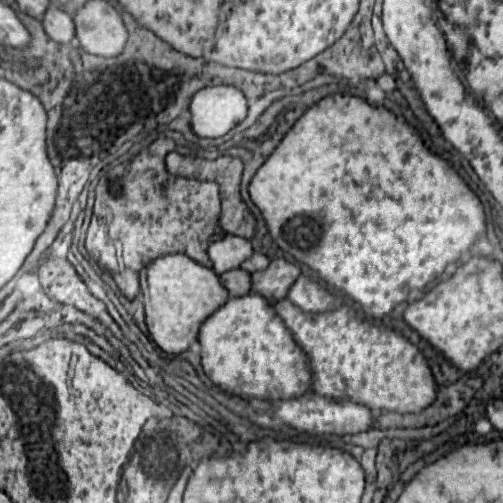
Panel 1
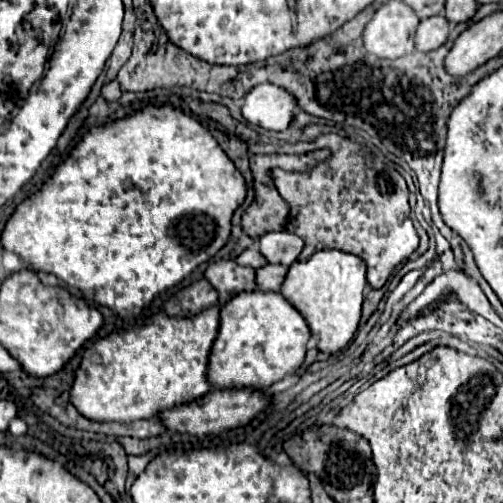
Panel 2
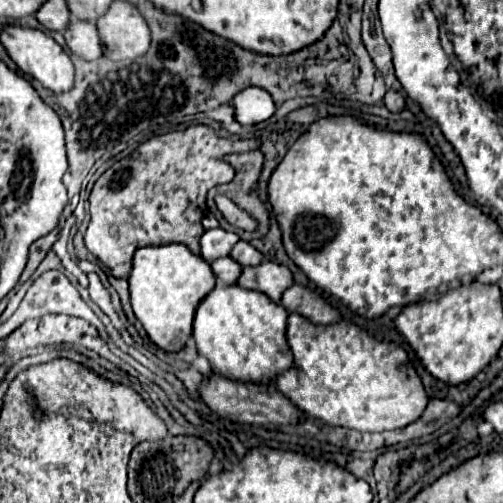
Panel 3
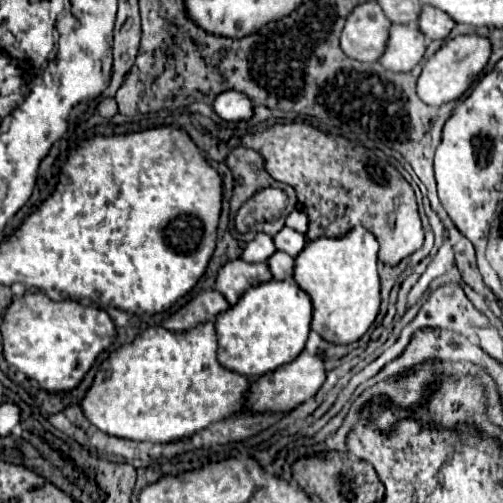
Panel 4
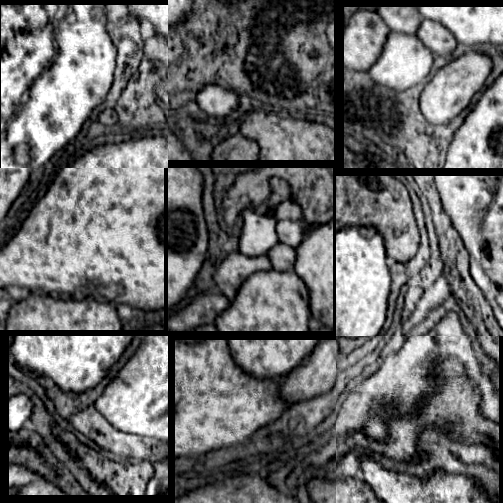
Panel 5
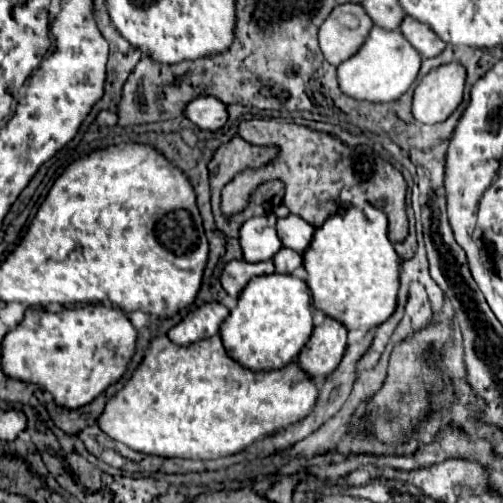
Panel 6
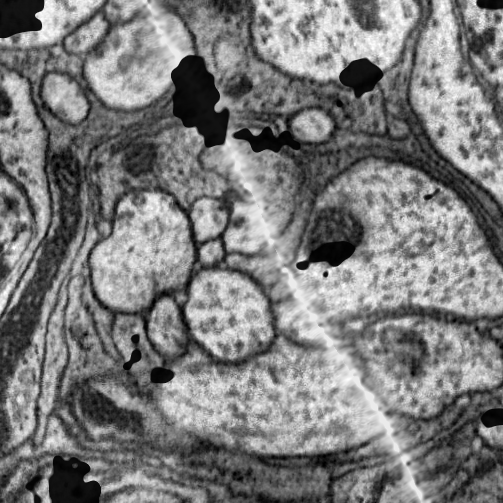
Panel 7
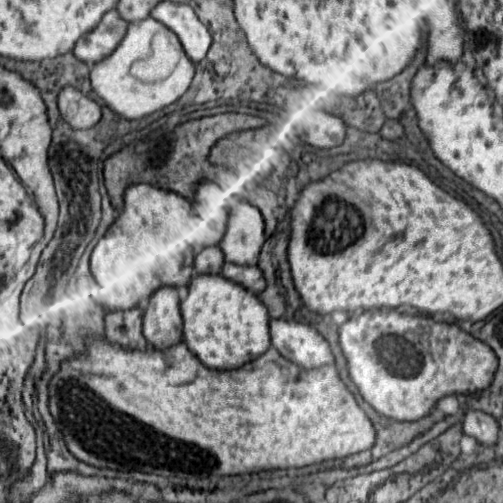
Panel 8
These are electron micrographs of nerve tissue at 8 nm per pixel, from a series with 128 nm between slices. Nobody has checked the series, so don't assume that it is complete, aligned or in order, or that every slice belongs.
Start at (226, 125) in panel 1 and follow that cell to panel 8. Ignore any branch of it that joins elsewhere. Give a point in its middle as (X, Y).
(319, 129)

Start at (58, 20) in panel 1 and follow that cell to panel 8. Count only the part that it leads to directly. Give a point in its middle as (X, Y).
(149, 71)

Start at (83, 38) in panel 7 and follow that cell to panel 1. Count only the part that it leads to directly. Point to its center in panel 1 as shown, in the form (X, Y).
(33, 1)

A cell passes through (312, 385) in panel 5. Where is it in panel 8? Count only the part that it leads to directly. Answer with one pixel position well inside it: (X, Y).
(162, 318)

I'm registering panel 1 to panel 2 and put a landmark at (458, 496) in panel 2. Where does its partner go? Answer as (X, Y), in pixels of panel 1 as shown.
(44, 496)

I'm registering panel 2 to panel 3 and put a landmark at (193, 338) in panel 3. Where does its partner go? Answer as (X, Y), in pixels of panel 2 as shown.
(309, 338)

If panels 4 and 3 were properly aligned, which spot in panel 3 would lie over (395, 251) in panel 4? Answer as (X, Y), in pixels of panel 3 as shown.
(107, 251)

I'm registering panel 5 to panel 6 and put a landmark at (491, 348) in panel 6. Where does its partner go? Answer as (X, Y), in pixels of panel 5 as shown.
(487, 348)

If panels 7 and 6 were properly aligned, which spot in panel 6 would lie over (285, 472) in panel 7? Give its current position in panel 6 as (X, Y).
(214, 478)

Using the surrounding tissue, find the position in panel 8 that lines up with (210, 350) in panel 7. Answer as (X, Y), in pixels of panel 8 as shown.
(208, 360)

